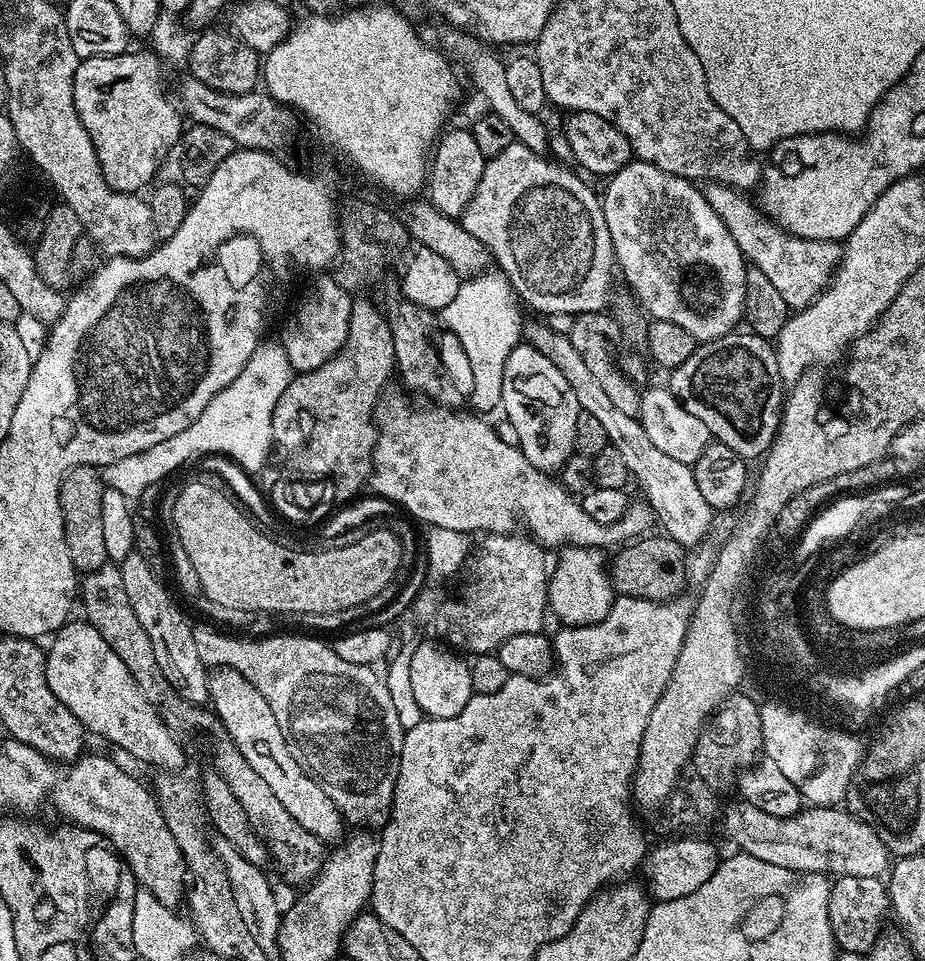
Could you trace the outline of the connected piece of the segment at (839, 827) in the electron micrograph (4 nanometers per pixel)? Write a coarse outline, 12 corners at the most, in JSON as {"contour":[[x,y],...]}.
{"contour":[[737,802],[724,832],[797,874],[883,877],[888,848],[840,806],[774,818]]}

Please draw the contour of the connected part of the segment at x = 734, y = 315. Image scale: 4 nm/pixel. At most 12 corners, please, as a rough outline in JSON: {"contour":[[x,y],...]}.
{"contour":[[635,158],[602,191],[652,320],[733,331],[748,268],[684,176]]}

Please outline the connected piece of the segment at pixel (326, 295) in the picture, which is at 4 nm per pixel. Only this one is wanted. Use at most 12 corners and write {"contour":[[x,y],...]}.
{"contour":[[321,275],[282,337],[297,373],[338,354],[353,297]]}

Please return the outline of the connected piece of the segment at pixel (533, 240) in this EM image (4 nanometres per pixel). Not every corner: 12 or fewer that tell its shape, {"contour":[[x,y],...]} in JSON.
{"contour":[[513,142],[462,223],[525,305],[574,317],[575,171]]}

